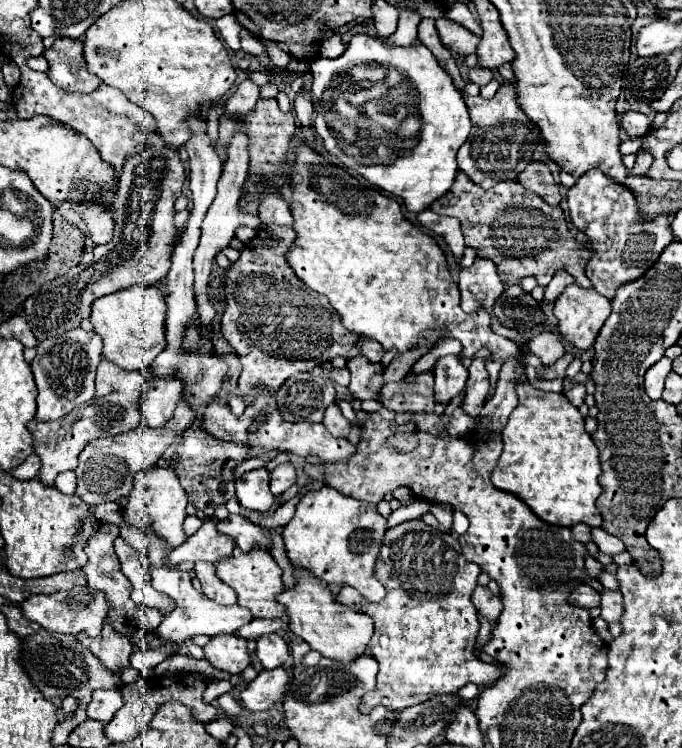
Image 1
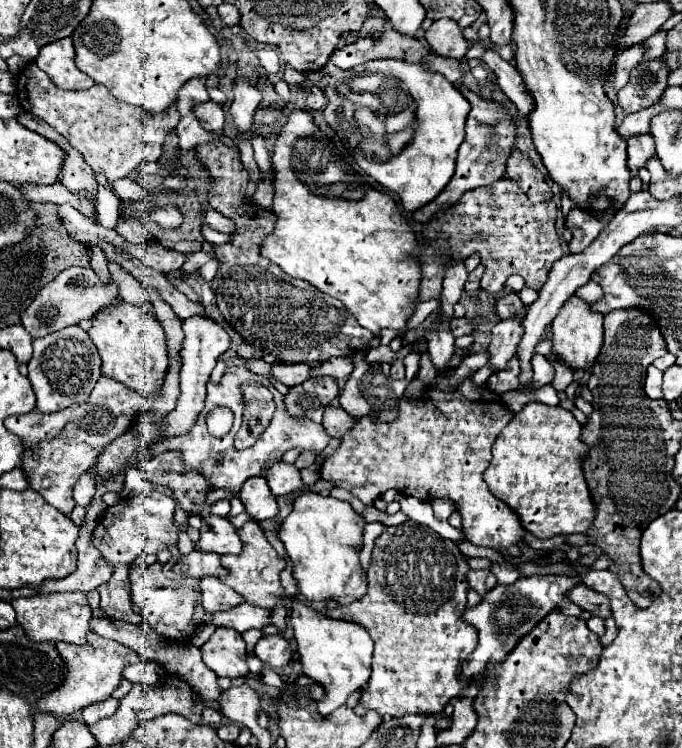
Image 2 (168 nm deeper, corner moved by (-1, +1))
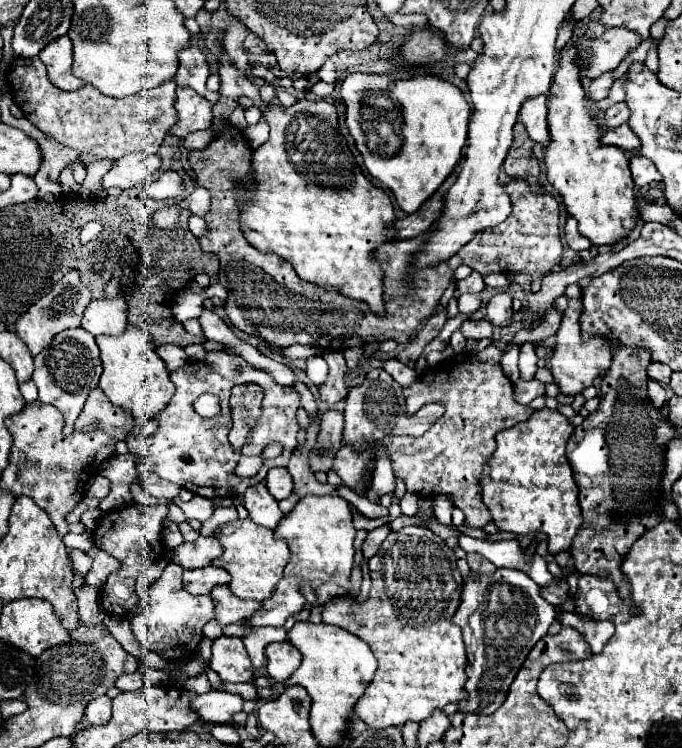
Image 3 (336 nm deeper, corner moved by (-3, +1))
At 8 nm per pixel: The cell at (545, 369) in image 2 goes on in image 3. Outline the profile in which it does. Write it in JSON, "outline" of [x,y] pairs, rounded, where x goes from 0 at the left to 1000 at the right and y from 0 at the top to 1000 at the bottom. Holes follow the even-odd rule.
{"outline":[[[779,507],[779,509],[758,509],[752,515],[755,520],[755,536],[776,541],[784,531],[799,528],[799,512],[793,512],[790,507]]]}

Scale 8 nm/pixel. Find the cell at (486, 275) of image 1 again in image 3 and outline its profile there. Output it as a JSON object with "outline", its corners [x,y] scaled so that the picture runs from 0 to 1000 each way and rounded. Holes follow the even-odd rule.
{"outline":[[[694,362],[679,376],[670,376],[670,384],[673,384],[673,394],[679,394],[679,392],[705,392],[705,386],[711,384],[711,376],[699,362]]]}

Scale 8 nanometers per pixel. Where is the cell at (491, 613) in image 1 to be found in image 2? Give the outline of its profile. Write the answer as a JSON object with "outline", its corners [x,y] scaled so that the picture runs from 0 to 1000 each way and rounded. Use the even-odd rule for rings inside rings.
{"outline":[[[720,761],[688,763],[688,766],[685,766],[685,777],[688,777],[688,782],[691,782],[702,795],[708,795],[711,790],[717,790],[720,782],[729,782],[729,774],[726,774],[726,769],[723,769]]]}

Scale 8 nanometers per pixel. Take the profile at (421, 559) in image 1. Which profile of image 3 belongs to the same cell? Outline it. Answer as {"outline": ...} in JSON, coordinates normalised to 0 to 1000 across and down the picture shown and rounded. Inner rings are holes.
{"outline":[[[617,702],[591,705],[585,713],[573,710],[559,726],[556,739],[541,747],[541,755],[547,763],[547,782],[538,803],[518,806],[512,801],[488,801],[474,814],[474,833],[494,836],[529,852],[535,860],[541,860],[556,884],[556,894],[544,916],[521,943],[521,959],[547,975],[565,975],[570,969],[588,972],[597,964],[617,967],[620,961],[632,959],[638,948],[650,948],[655,940],[685,934],[685,924],[679,918],[685,908],[685,873],[673,838],[667,838],[667,833],[658,828],[658,822],[667,822],[673,811],[670,795],[679,793],[679,771],[670,761],[667,739],[644,715]]]}

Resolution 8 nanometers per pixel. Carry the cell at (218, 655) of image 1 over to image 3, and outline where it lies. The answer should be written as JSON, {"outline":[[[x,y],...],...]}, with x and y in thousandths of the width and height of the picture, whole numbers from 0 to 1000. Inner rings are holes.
{"outline":[[[321,852],[309,865],[306,892],[330,910],[330,913],[353,913],[371,908],[371,889],[359,870],[353,852]]]}

